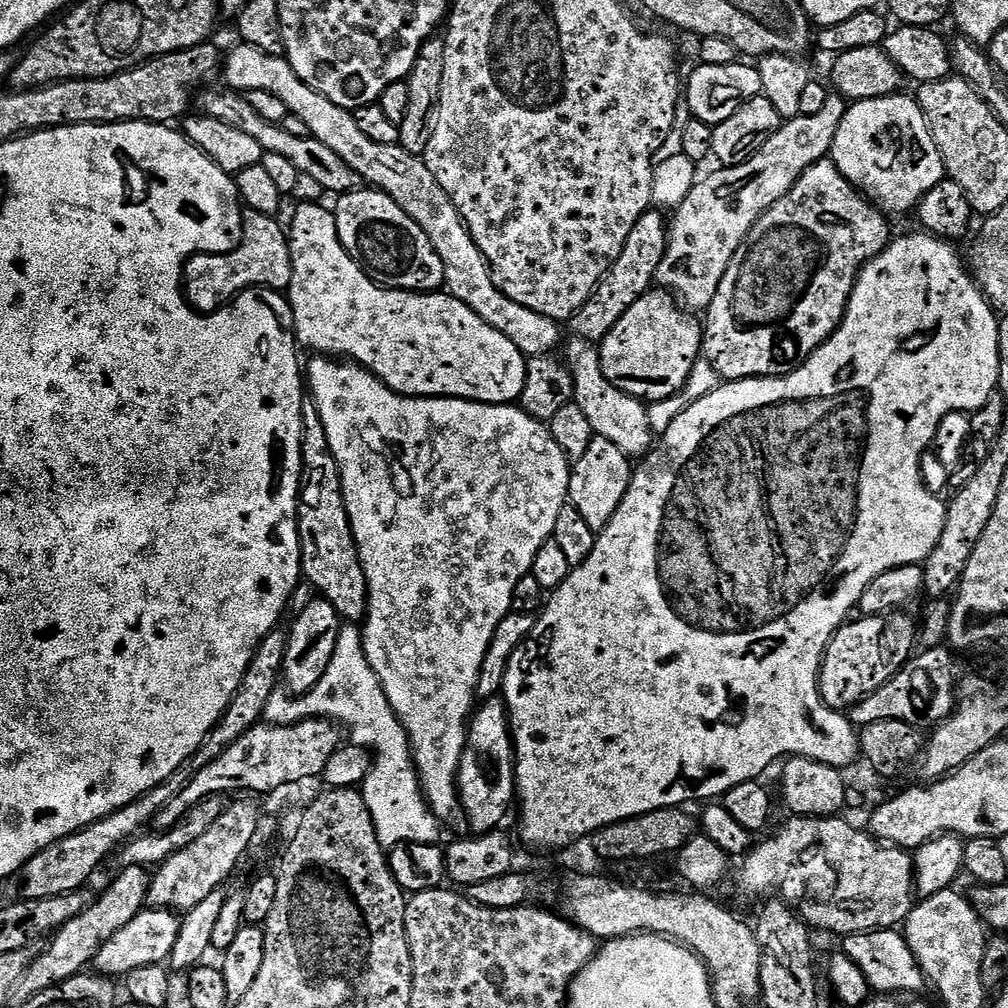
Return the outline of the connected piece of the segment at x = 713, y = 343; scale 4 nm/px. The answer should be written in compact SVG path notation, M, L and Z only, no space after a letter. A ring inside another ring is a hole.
M825 158L814 166L810 166L798 178L798 182L794 182L794 186L785 196L778 198L778 202L774 202L774 206L770 206L770 210L762 213L744 243L738 246L726 274L722 274L722 282L718 286L711 304L706 309L708 321L705 319L702 324L704 329L703 359L710 361L716 373L728 382L787 376L801 364L805 364L834 335L836 328L842 322L848 309L850 294L854 290L856 280L860 277L860 271L863 270L864 265L872 261L890 242L887 219L889 220L889 217L873 201L861 195L857 188L839 172L831 159Z

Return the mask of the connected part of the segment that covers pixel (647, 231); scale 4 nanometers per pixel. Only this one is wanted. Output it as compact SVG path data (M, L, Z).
M649 210L638 218L634 230L630 230L630 238L626 238L626 246L622 246L622 254L612 263L612 269L602 279L600 285L594 290L594 294L572 317L571 327L576 327L575 335L579 339L589 342L599 342L614 330L618 318L638 302L656 284L658 266L666 254L668 245L669 221L664 220L665 213L660 210Z

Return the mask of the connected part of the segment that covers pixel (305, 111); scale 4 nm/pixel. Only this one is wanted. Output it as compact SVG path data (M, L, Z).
M243 42L237 45L229 56L227 53L222 64L222 80L228 83L225 85L229 89L241 94L267 90L269 94L282 98L289 113L306 122L313 140L322 142L322 146L330 146L330 150L334 150L334 154L338 154L342 162L346 162L359 174L365 185L384 192L391 200L398 202L398 206L402 206L402 210L406 210L406 214L410 214L410 218L414 218L414 222L422 226L438 258L442 258L444 282L451 296L466 302L466 306L470 306L474 314L494 326L494 330L506 334L506 338L517 344L525 357L542 356L553 351L551 348L560 340L561 325L534 310L526 310L526 306L518 306L518 302L511 300L493 282L488 260L482 250L478 250L454 202L450 202L446 190L438 186L434 174L430 174L421 157L410 154L399 144L370 142L370 138L366 138L366 134L358 130L355 115L347 108L334 106L330 98L306 86L306 82L302 82L302 78L294 74L284 56L271 56Z

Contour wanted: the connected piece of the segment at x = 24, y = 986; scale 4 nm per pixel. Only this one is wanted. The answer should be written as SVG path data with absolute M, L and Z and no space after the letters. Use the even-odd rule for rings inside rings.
M123 867L120 872L120 877L101 896L97 895L93 899L91 907L60 928L47 945L48 950L35 959L32 967L20 980L18 992L19 995L22 994L21 997L37 996L47 988L54 988L63 980L69 980L71 976L81 975L87 969L84 967L87 964L89 967L95 961L104 944L110 942L110 938L114 938L114 934L118 934L122 926L126 926L136 915L145 911L150 885L149 869Z

